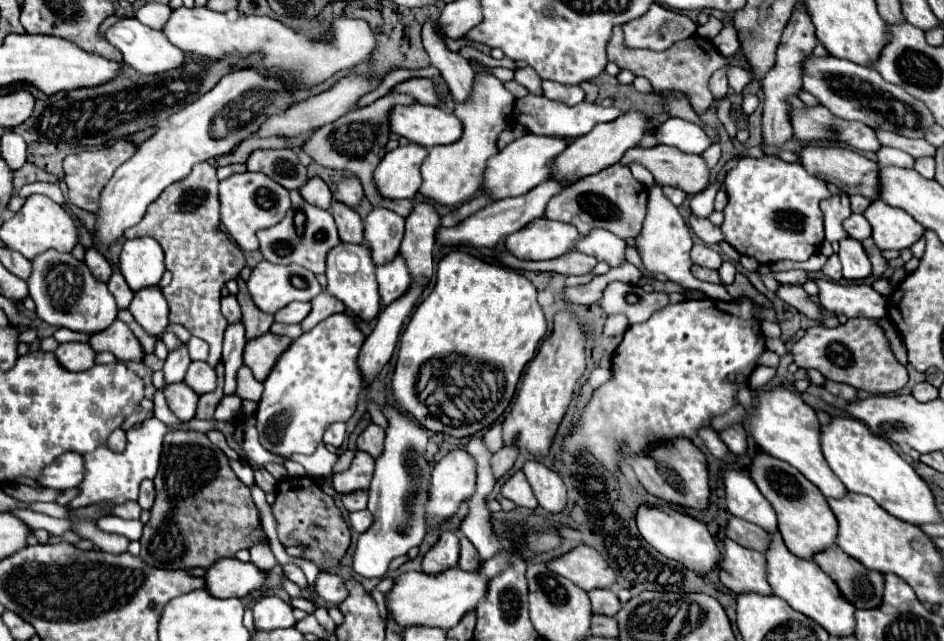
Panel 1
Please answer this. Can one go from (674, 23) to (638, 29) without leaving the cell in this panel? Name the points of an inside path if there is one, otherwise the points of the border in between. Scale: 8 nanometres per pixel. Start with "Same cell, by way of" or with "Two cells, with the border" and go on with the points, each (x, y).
Same cell, by way of (658, 17)

